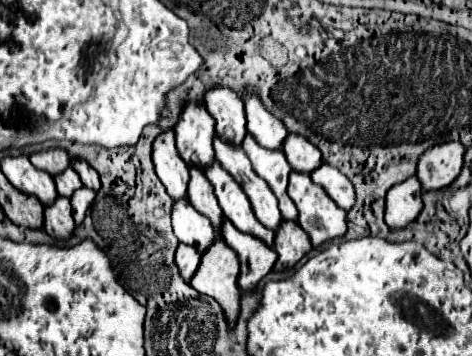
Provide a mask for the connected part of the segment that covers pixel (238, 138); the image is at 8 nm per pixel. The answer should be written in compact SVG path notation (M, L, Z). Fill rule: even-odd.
M216 87L204 95L208 113L216 121L216 133L222 141L232 145L242 145L246 137L246 111L244 103L236 97L234 91L226 87Z

